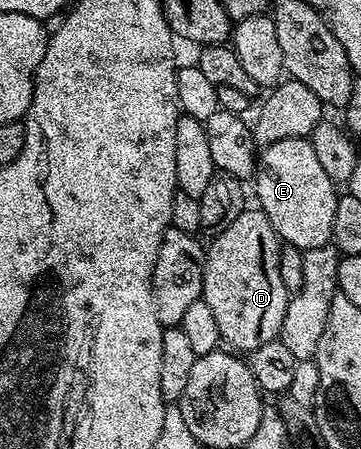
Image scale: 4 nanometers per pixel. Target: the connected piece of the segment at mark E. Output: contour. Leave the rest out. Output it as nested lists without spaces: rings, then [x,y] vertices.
[[[280,138],[280,142],[265,145],[256,160],[253,184],[254,192],[258,195],[257,207],[268,218],[272,230],[278,235],[282,244],[291,244],[305,250],[331,243],[332,222],[336,222],[336,202],[340,192],[332,182],[332,178],[328,178],[328,174],[320,166],[309,139]]]

